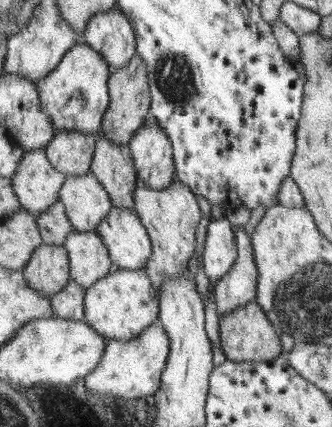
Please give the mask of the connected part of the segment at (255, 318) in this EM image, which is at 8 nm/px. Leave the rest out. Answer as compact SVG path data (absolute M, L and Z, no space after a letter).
M256 300L227 312L220 319L220 345L228 360L231 361L274 361L283 353L283 345L278 334L279 331Z

